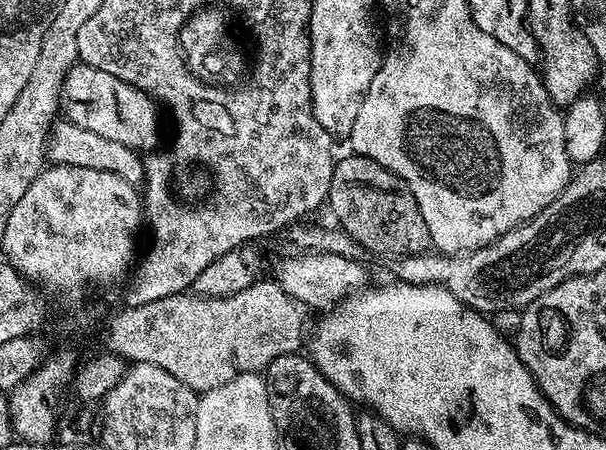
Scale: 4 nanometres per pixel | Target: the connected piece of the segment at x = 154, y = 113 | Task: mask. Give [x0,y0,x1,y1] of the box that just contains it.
[60,64,161,152]

